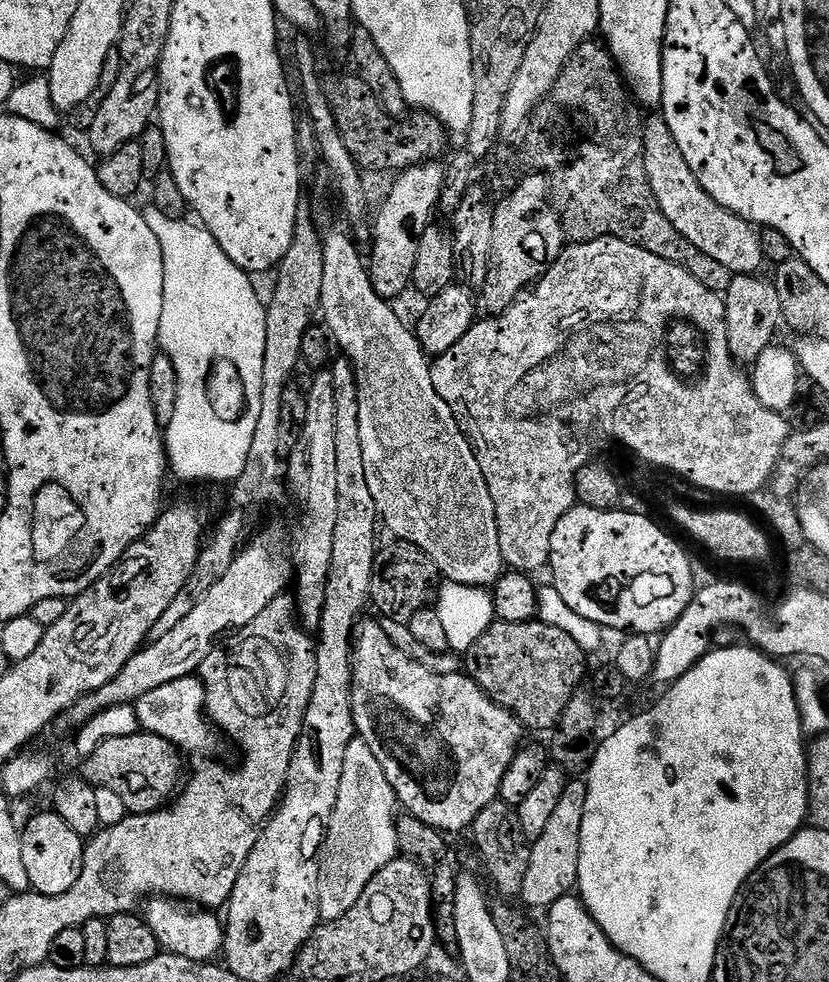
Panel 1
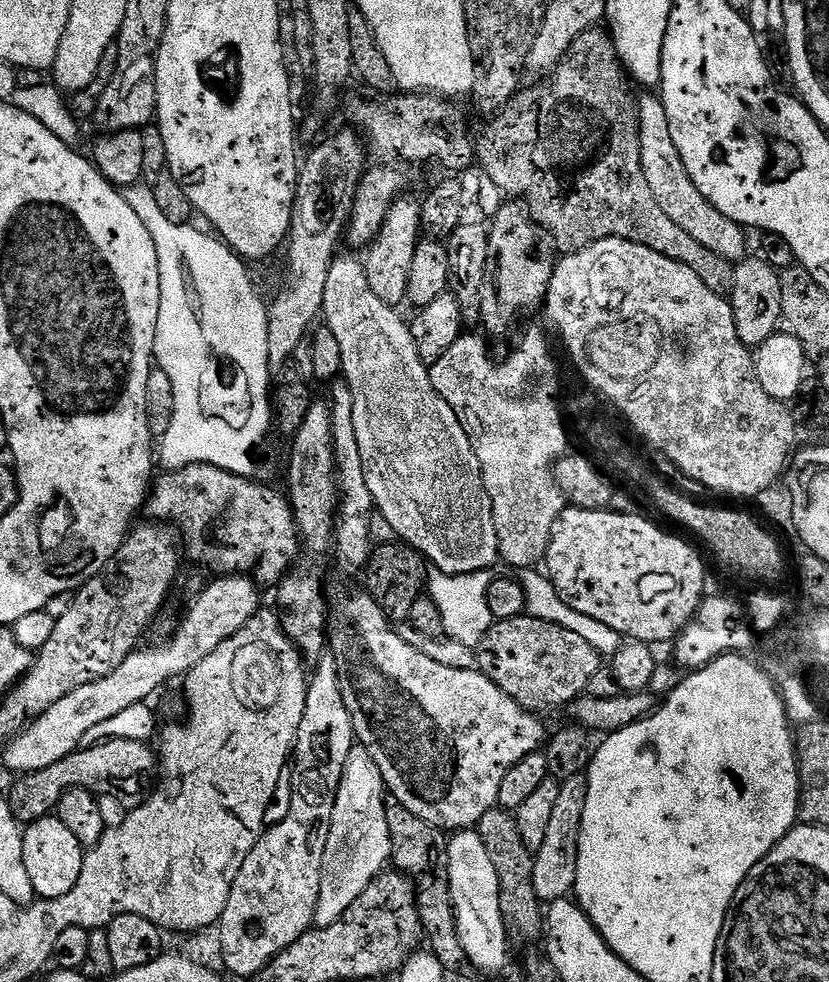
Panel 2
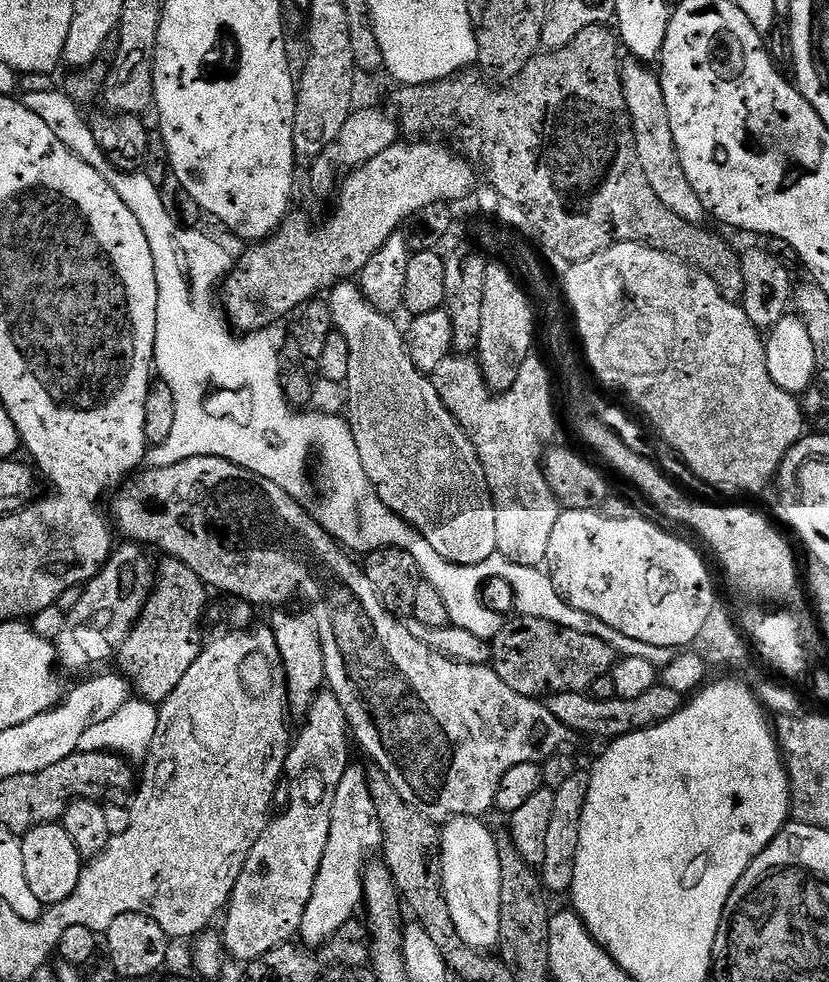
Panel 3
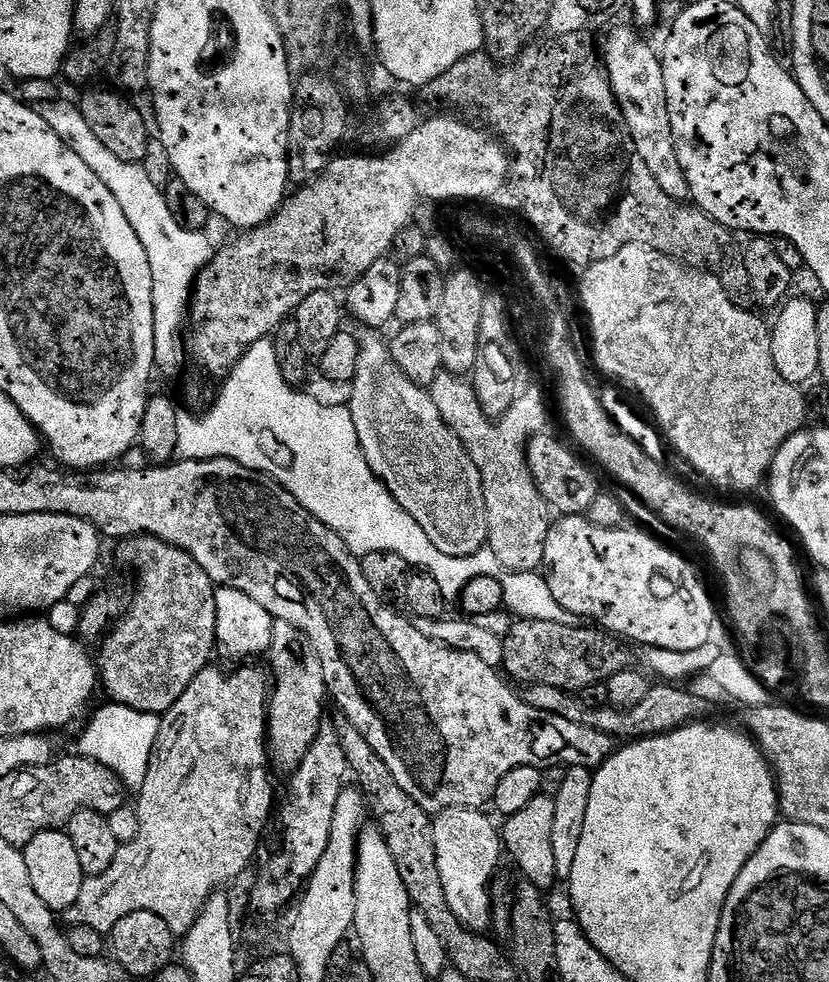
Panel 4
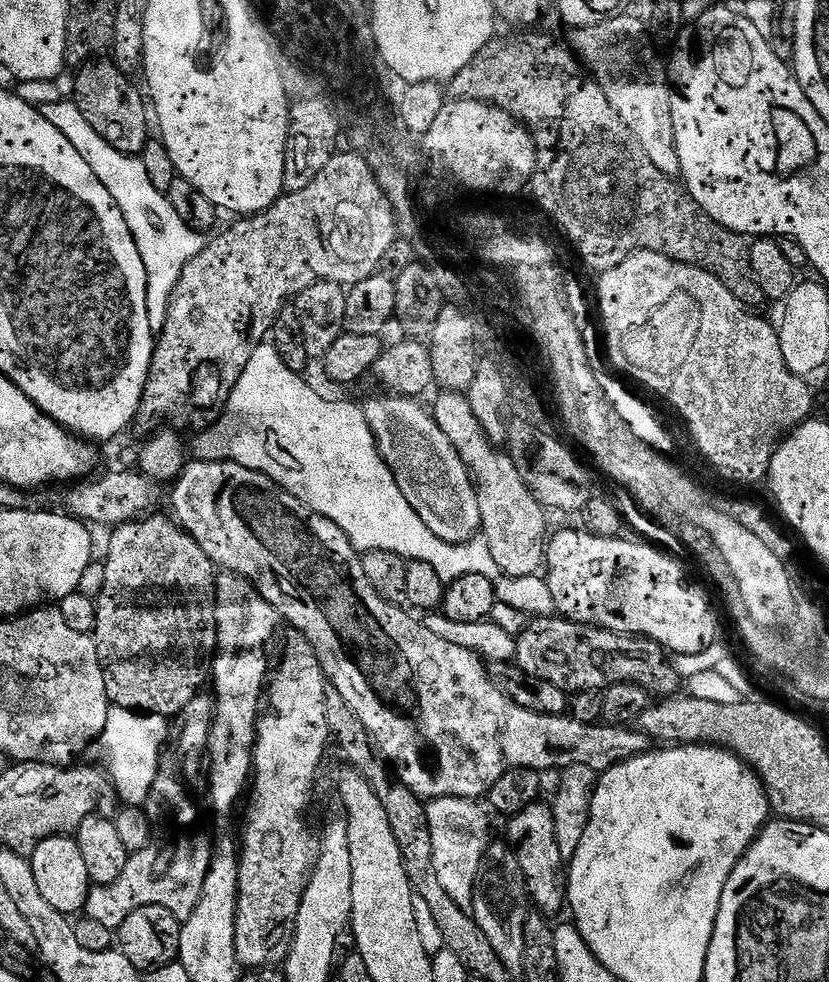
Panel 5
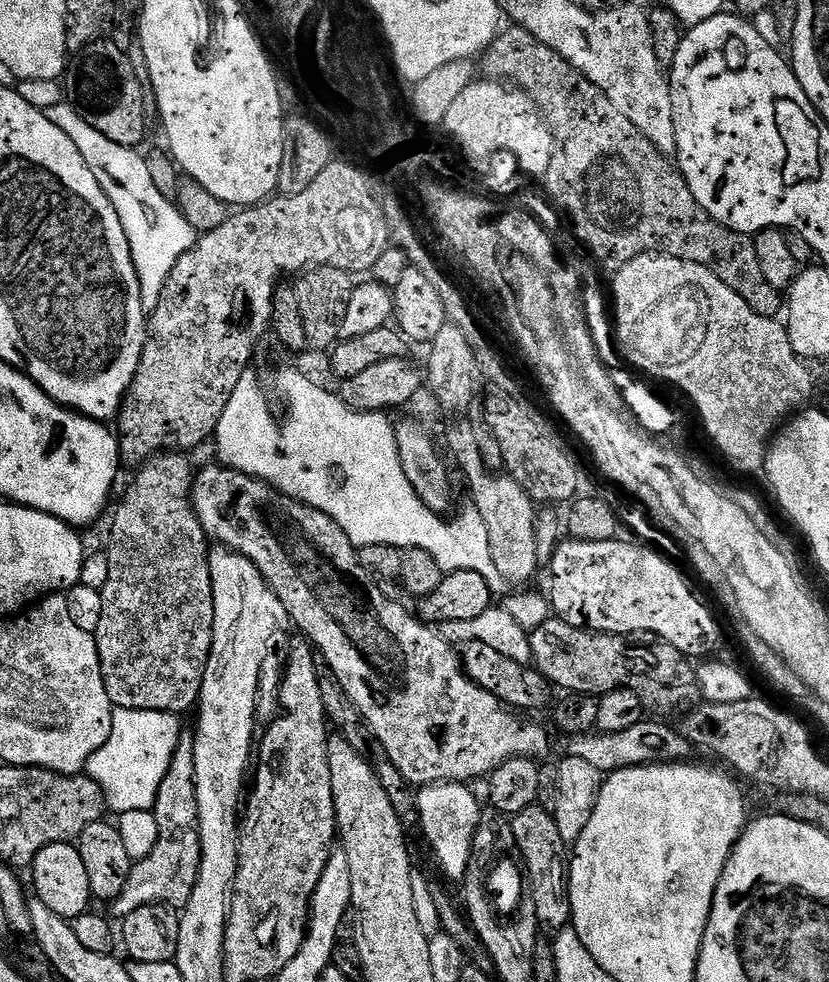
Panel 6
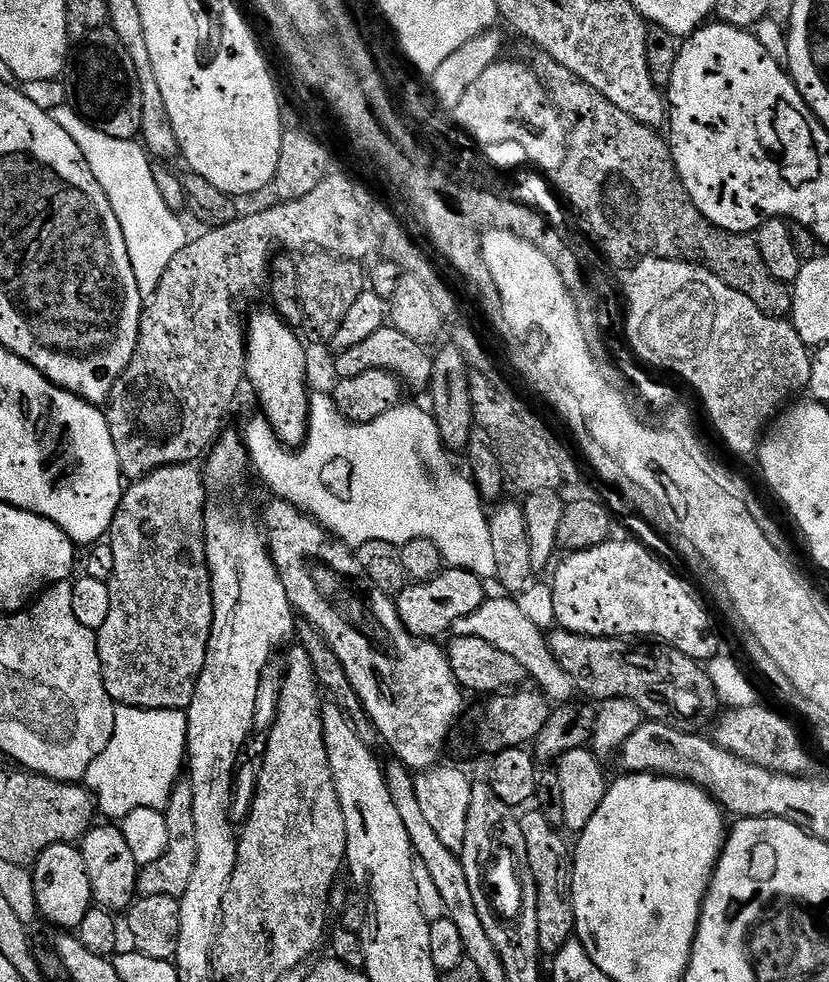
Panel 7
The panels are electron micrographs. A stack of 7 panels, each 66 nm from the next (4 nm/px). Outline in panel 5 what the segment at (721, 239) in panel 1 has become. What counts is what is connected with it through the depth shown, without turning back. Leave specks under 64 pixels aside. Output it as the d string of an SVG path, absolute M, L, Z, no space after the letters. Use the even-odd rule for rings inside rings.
M628 15L611 16L606 22L585 28L573 27L570 47L600 85L606 98L610 98L610 106L618 110L638 146L646 150L646 158L650 158L662 174L676 178L680 176L680 163L674 138L670 76L665 61L663 64L652 49L653 41L645 21L643 24L638 17Z

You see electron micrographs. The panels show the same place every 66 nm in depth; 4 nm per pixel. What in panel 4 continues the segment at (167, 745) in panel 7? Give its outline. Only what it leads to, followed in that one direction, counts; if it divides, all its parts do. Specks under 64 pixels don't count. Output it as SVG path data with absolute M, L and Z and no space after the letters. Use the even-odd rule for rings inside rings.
M108 702L89 722L88 729L81 734L78 752L87 760L114 770L125 789L138 790L146 782L146 770L150 766L150 754L154 750L159 729L160 716L157 713L139 712L127 708L125 704Z

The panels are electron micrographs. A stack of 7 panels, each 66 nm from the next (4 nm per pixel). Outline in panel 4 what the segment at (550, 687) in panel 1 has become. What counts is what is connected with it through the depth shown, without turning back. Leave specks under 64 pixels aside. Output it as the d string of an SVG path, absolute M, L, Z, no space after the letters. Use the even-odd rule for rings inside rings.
M517 619L508 635L503 637L503 671L520 686L558 686L563 692L573 694L591 684L605 683L614 674L629 667L629 645L599 627L588 627L592 628L583 628L579 623L562 626L558 622Z

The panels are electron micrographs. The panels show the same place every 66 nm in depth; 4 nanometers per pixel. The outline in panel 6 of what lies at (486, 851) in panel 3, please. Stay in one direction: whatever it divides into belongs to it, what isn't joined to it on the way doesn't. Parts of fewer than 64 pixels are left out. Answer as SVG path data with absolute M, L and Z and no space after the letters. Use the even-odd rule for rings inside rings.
M445 782L425 784L415 793L416 809L420 815L419 831L424 831L424 836L445 874L456 882L463 881L468 873L474 838L482 821L480 804L468 788L471 787L464 782Z

